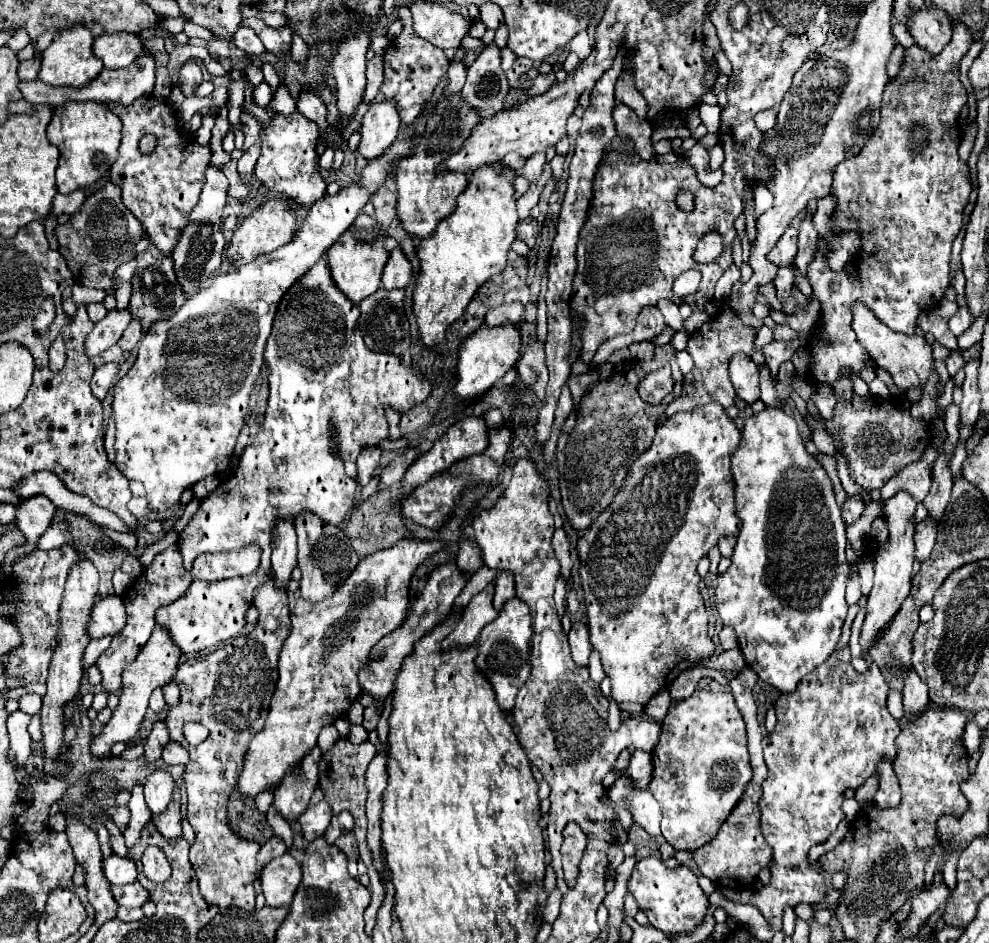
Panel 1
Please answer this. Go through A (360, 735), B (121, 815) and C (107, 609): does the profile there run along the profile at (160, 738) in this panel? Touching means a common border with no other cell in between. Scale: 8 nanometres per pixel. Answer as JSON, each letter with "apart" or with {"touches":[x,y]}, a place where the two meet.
{"A":"apart","B":"apart","C":"apart"}

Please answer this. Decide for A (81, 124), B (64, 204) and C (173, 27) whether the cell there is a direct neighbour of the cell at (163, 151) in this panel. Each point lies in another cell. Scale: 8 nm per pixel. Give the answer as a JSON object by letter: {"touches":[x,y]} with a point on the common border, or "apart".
{"A":{"touches":[120,137]},"B":"apart","C":"apart"}

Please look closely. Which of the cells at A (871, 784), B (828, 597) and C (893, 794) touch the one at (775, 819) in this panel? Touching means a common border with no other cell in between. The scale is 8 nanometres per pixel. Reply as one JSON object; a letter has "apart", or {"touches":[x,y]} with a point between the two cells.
{"A":{"touches":[866,779]},"B":{"touches":[807,674]},"C":{"touches":[881,760]}}

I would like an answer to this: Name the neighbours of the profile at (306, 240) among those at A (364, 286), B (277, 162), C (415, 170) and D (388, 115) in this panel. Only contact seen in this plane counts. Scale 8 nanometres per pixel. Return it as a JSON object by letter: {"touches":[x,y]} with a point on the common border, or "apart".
{"A":{"touches":[341,235]},"B":{"touches":[318,199]},"C":{"touches":[404,156]},"D":{"touches":[385,150]}}

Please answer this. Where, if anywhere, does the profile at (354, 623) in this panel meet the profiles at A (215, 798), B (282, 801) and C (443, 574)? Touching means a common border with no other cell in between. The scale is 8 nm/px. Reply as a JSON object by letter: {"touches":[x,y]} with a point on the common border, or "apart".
{"A":{"touches":[270,699]},"B":{"touches":[295,770]},"C":{"touches":[379,641]}}

